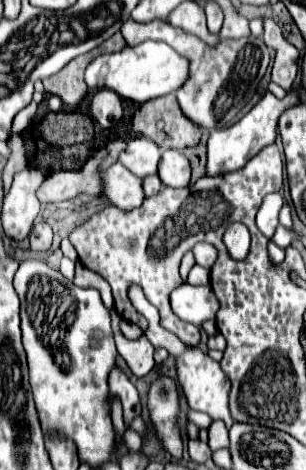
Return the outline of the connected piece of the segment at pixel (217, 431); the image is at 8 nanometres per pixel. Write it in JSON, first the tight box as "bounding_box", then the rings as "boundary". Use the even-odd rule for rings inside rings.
{"bounding_box":[209,421,229,451],"boundary":[[[213,421],[211,425],[209,425],[209,447],[211,447],[211,451],[217,451],[217,449],[223,449],[223,447],[227,447],[227,439],[229,439],[229,435],[227,435],[227,427],[225,427],[225,423],[221,423],[221,421]]]}

